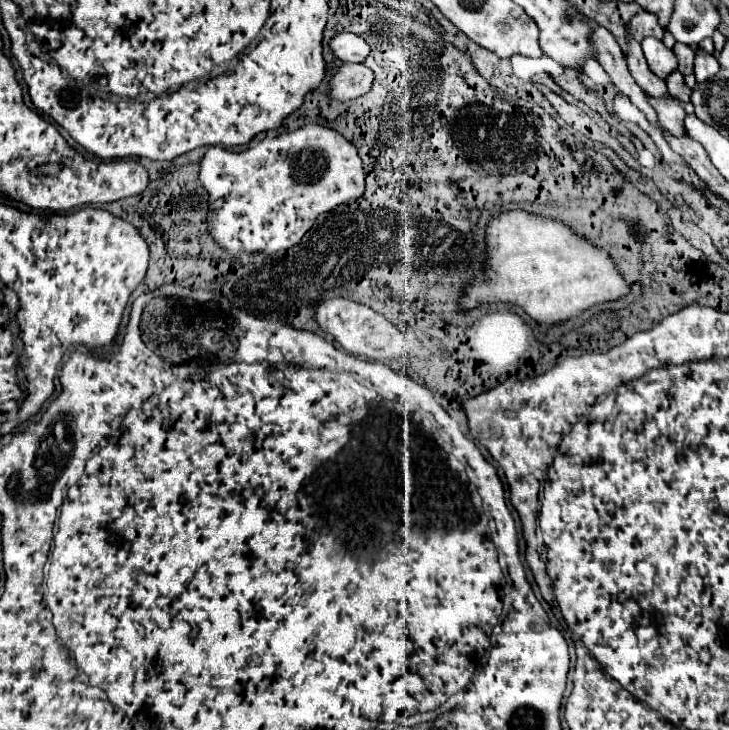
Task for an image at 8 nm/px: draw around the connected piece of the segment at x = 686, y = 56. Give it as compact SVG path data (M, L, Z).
M675 43L675 53L677 53L677 59L679 59L679 67L677 67L677 71L681 71L683 75L689 75L689 73L693 73L693 59L695 59L695 51L691 49L691 47L687 47L687 45L679 45L679 43Z

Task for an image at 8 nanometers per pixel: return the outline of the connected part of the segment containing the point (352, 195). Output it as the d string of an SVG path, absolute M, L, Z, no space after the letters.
M307 123L297 131L281 133L277 137L265 137L255 147L239 153L223 147L209 147L201 161L199 179L209 191L209 231L215 243L231 255L241 251L285 251L301 241L319 213L357 199L365 191L365 173L355 145L351 145L341 133L315 123Z

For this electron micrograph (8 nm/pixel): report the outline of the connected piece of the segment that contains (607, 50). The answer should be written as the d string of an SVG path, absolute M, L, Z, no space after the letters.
M589 21L593 27L593 35L591 35L591 43L595 45L597 49L597 61L601 63L601 67L609 73L609 77L613 79L615 87L619 87L621 93L625 93L629 97L629 101L639 109L643 111L643 115L647 117L647 121L651 121L655 125L657 121L657 113L655 109L651 109L647 97L645 97L645 91L635 83L635 79L631 77L629 69L627 69L627 61L625 61L625 55L619 47L619 43L615 41L615 37L601 25Z

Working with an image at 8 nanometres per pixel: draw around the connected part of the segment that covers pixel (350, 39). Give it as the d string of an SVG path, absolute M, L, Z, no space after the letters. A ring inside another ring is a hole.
M337 33L329 41L329 47L333 55L345 63L363 63L371 51L365 39L361 39L359 35L351 35L351 33Z

